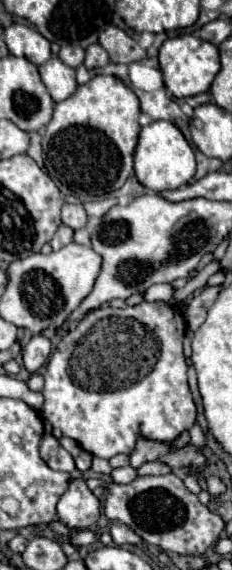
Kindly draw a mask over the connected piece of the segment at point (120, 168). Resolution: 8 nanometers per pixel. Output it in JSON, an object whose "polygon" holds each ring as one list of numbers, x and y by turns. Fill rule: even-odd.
{"polygon":[[95,76,87,84,77,86,75,94,55,106,53,120,49,122,43,134,43,152,45,152,45,168,49,176,61,184,67,184,69,190,81,200,89,200,95,196,105,196,113,190,119,190,125,180,133,174,133,152,139,138,139,98,131,88,127,88,115,76]]}

